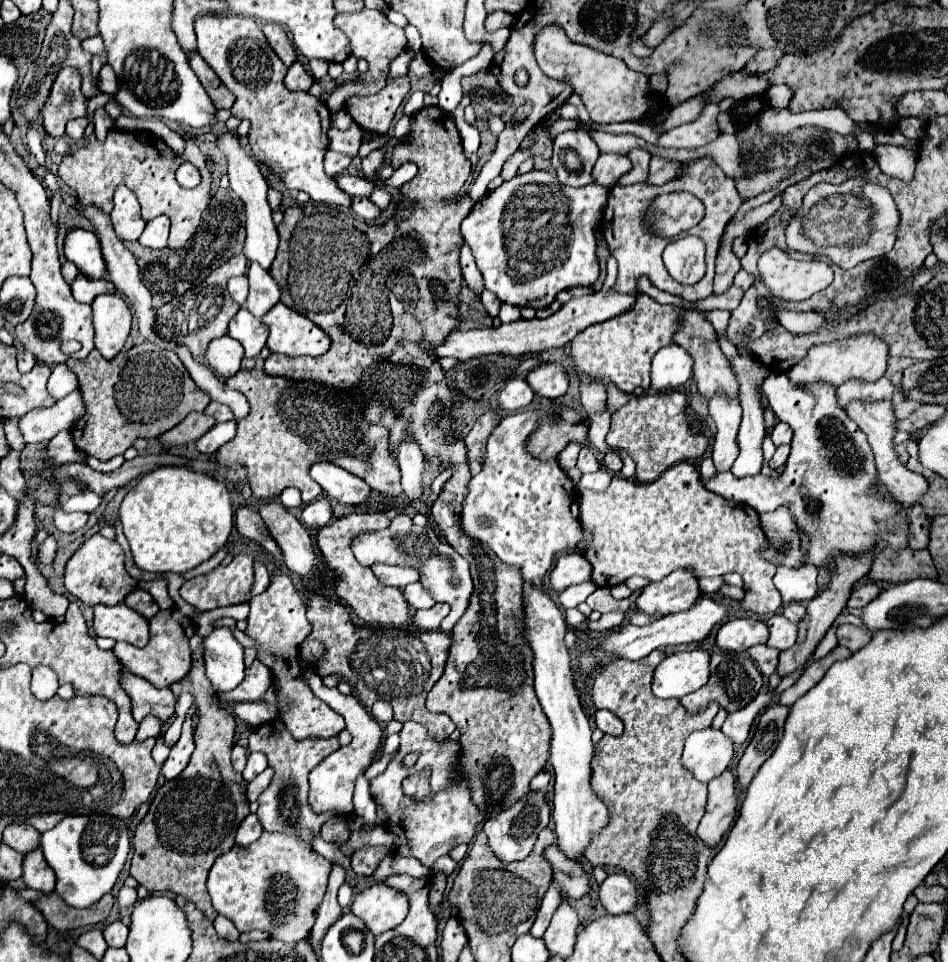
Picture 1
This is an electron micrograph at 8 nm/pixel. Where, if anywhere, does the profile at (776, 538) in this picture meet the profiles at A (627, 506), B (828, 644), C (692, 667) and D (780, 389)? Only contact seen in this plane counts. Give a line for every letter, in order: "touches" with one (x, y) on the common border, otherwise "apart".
A: touches (767, 544)
B: apart
C: apart
D: touches (795, 528)

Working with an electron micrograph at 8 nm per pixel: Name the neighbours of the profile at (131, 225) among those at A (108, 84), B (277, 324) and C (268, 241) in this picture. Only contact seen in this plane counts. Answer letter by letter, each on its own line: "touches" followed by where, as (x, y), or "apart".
A: apart
B: apart
C: apart

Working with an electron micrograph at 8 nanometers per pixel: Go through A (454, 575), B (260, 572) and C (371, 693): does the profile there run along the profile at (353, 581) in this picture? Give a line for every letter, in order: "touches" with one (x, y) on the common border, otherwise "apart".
A: touches (356, 536)
B: apart
C: touches (383, 626)

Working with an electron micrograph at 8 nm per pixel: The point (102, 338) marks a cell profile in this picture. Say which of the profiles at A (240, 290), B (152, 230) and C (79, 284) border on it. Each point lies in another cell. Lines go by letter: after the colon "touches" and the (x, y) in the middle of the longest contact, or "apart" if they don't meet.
A: apart
B: apart
C: touches (101, 294)

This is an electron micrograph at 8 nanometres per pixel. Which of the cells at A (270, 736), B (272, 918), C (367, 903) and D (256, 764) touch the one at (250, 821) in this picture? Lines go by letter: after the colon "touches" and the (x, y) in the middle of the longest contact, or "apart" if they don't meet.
A: touches (259, 821)
B: touches (250, 843)
C: apart
D: apart

